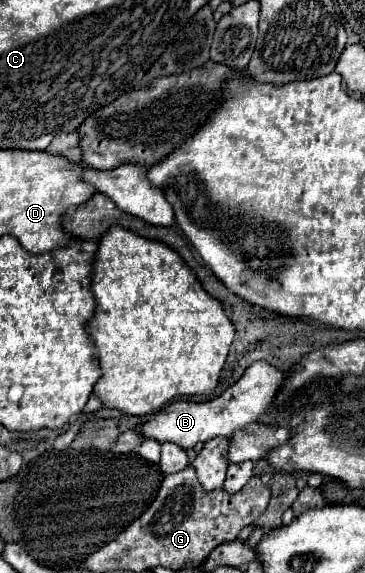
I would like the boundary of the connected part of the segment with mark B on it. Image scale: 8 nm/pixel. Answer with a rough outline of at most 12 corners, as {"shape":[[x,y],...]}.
{"shape":[[266,360],[218,398],[172,402],[142,424],[190,450],[268,412],[290,372]]}

